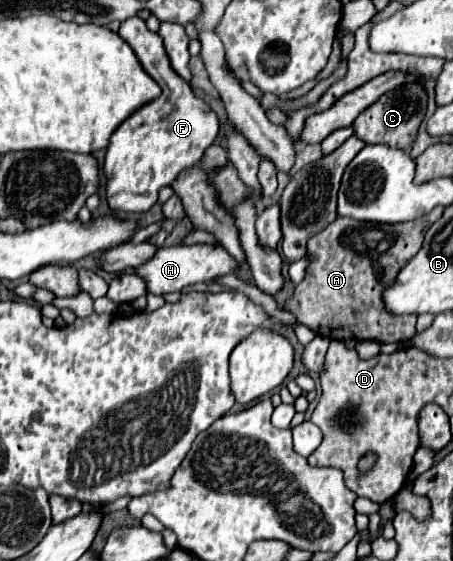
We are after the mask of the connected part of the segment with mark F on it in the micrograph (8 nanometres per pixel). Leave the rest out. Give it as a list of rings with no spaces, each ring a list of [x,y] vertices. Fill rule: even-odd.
[[[140,17],[122,23],[120,37],[132,47],[142,69],[160,85],[162,93],[136,109],[112,133],[102,167],[106,177],[106,201],[112,211],[144,213],[158,201],[158,191],[172,185],[182,169],[200,163],[204,151],[218,137],[220,121],[216,113],[192,93],[190,83],[182,83],[182,79],[170,71],[160,35],[148,31]]]

